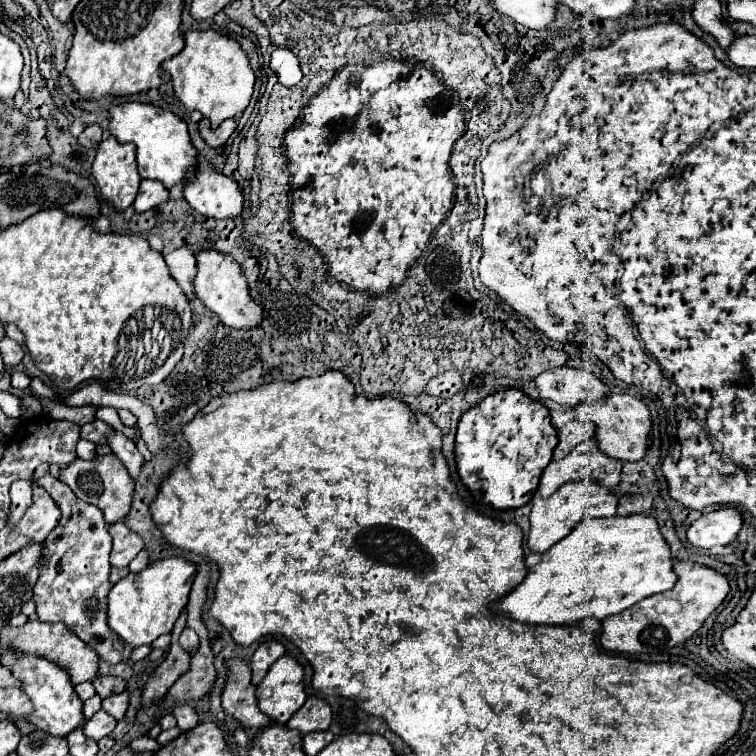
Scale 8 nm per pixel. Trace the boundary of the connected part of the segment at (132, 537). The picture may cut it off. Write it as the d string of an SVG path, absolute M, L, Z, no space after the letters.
M117 521L109 525L109 533L113 537L113 551L111 551L111 565L113 567L127 567L137 553L143 549L143 541L137 533L133 533L125 523Z

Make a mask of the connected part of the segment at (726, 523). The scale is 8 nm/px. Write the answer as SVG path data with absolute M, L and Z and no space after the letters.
M723 507L693 521L687 529L687 541L697 549L729 545L737 537L741 523L741 513L735 507Z

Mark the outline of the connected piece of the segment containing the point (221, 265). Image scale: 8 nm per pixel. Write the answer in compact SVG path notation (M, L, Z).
M203 249L195 255L197 259L197 275L193 279L195 285L195 295L201 299L201 303L211 309L215 315L219 315L221 323L233 329L243 329L243 327L257 327L263 317L263 309L251 299L247 279L235 261L235 257L215 251L215 249Z

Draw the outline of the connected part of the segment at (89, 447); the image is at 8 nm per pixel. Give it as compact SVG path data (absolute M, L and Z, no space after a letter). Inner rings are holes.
M79 439L77 443L77 457L81 459L93 459L95 457L95 445L87 439Z

